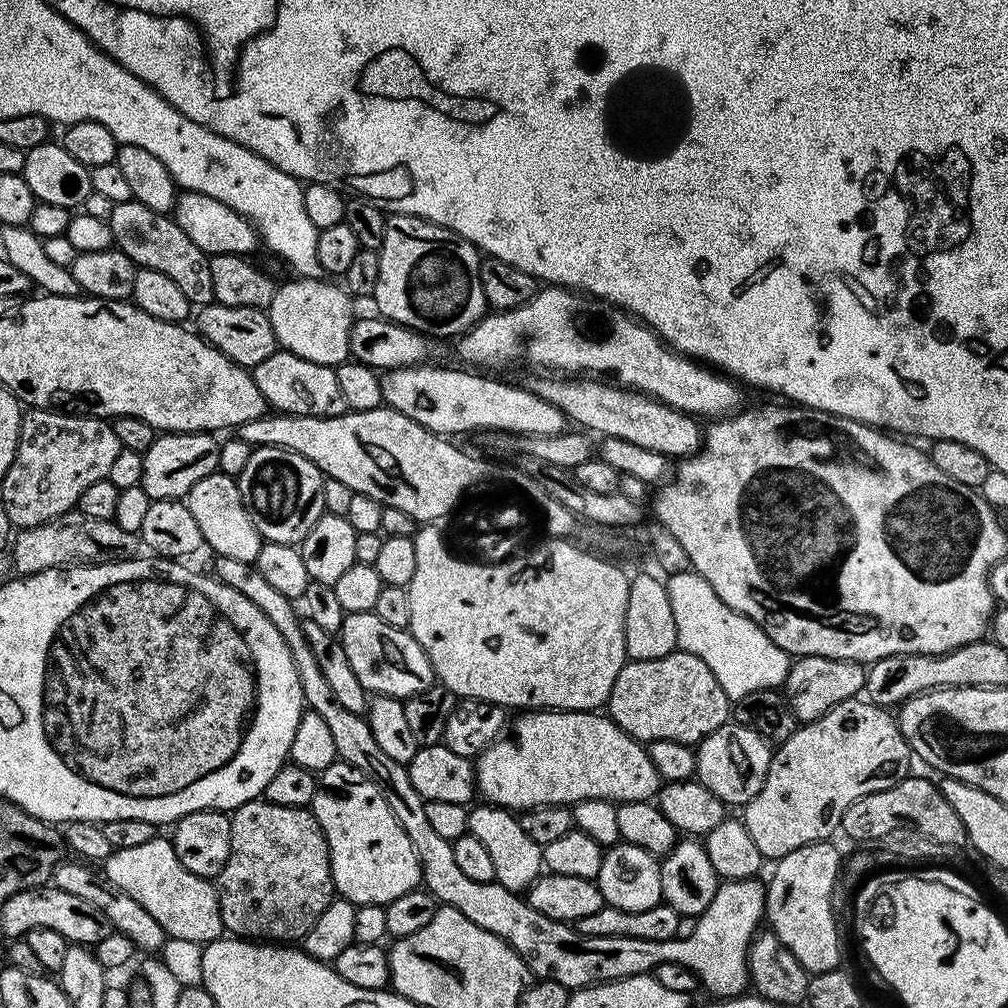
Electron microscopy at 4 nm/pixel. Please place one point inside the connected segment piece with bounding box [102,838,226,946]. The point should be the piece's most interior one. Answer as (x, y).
(186, 905)

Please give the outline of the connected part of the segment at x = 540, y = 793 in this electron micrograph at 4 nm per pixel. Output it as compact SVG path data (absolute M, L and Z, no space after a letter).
M528 710L517 716L520 717L510 724L512 736L501 735L485 752L475 757L476 790L487 803L495 804L497 808L527 810L551 804L571 806L586 798L602 798L619 806L651 801L660 791L662 781L658 770L654 770L654 762L650 762L647 747L621 730L611 716L596 710Z

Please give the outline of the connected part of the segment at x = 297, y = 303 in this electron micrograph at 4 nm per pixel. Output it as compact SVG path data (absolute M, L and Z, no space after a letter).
M292 278L289 284L281 283L277 287L274 302L270 302L266 311L270 326L274 326L277 345L283 351L298 354L298 358L306 358L306 362L318 362L322 366L335 368L349 359L352 350L352 303L353 297L339 283L324 278Z

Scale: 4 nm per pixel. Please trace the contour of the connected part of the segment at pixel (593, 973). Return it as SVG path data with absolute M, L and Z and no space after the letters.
M216 556L213 561L211 575L238 590L238 594L250 598L250 602L254 602L254 606L258 606L258 610L262 610L270 622L274 622L274 630L282 634L282 642L288 644L294 670L298 670L300 675L305 705L326 722L334 737L337 757L343 763L365 772L368 780L382 790L386 806L390 806L394 818L398 818L402 830L406 830L406 838L410 838L414 846L423 887L443 907L459 910L466 914L466 918L470 918L470 922L482 926L482 930L498 934L498 938L505 940L519 954L522 962L526 962L529 973L536 980L562 982L562 986L569 990L593 988L595 984L631 976L646 976L662 962L678 962L695 974L699 987L705 988L709 997L745 995L750 984L748 951L766 920L765 885L759 879L723 881L717 887L710 906L706 906L702 915L695 917L693 924L696 925L692 933L666 942L646 942L646 938L625 936L587 936L576 931L571 923L538 914L538 910L534 910L534 906L530 906L523 895L506 890L506 886L495 882L472 881L457 865L452 841L440 837L430 827L430 821L426 818L426 802L418 790L414 790L407 767L394 762L394 758L387 756L378 742L374 742L374 734L370 734L370 726L364 716L346 710L346 706L334 698L334 690L330 690L326 674L322 674L322 666L318 666L318 658L314 658L314 650L310 650L310 642L306 642L302 616L297 605L296 608L292 605L295 604L293 597L282 594L282 590L274 590L274 586L262 578L255 564L225 556Z

